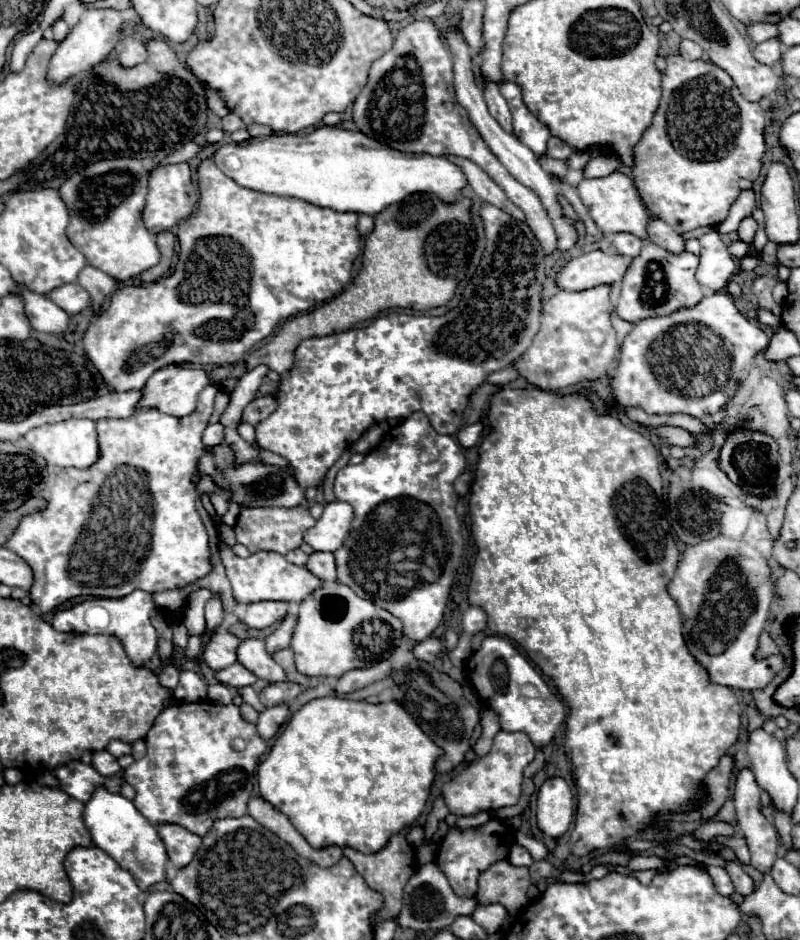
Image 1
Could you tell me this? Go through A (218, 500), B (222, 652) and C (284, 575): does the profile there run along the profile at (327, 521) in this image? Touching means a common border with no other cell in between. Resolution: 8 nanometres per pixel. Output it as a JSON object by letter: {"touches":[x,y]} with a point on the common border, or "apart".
{"A":"apart","B":"apart","C":"apart"}

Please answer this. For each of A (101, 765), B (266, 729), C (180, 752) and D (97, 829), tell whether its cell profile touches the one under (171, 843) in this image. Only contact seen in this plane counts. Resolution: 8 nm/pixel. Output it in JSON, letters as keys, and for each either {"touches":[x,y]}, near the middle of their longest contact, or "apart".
{"A":"apart","B":"apart","C":{"touches":[182,826]},"D":{"touches":[163,843]}}

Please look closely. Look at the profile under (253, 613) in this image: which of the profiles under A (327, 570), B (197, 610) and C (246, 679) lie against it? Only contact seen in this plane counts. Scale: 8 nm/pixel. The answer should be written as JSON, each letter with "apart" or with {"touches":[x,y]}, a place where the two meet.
{"A":"apart","B":"apart","C":"apart"}

